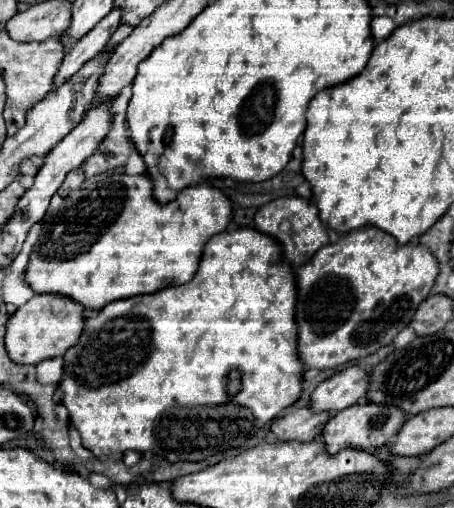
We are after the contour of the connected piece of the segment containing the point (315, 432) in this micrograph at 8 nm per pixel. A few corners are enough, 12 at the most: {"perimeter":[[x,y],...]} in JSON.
{"perimeter":[[304,407],[276,419],[276,441],[310,443],[328,413]]}

